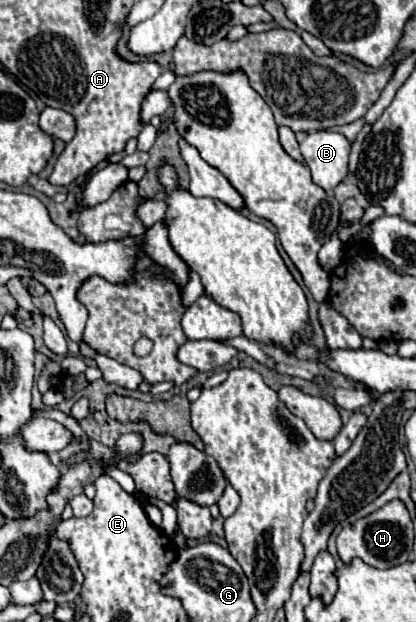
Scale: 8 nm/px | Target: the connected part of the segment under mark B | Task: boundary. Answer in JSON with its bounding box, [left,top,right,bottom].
[300,131,350,191]

